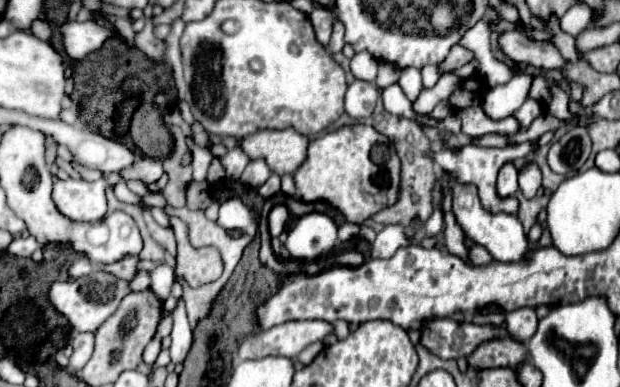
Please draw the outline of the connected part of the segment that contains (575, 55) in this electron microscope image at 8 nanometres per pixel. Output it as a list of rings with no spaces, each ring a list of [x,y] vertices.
[[[551,18],[551,22],[547,24],[547,28],[549,28],[549,32],[553,34],[553,44],[559,48],[561,56],[563,56],[565,60],[569,60],[569,62],[579,62],[581,56],[579,56],[579,52],[577,52],[577,48],[575,48],[573,36],[561,32],[559,22],[557,22],[555,18]]]

